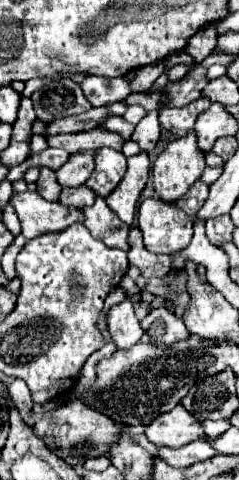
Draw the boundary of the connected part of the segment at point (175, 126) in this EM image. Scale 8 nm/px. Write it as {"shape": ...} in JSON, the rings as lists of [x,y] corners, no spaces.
{"shape":[[[198,98],[184,108],[164,108],[160,110],[160,124],[172,134],[184,136],[194,128],[198,114],[204,112],[208,106],[210,106],[208,98]]]}

